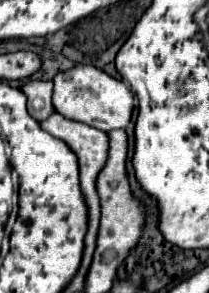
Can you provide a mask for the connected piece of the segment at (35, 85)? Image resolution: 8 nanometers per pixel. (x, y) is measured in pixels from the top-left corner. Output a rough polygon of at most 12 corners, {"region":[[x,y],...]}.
{"region":[[28,81],[28,113],[42,121],[52,107],[52,81]]}

